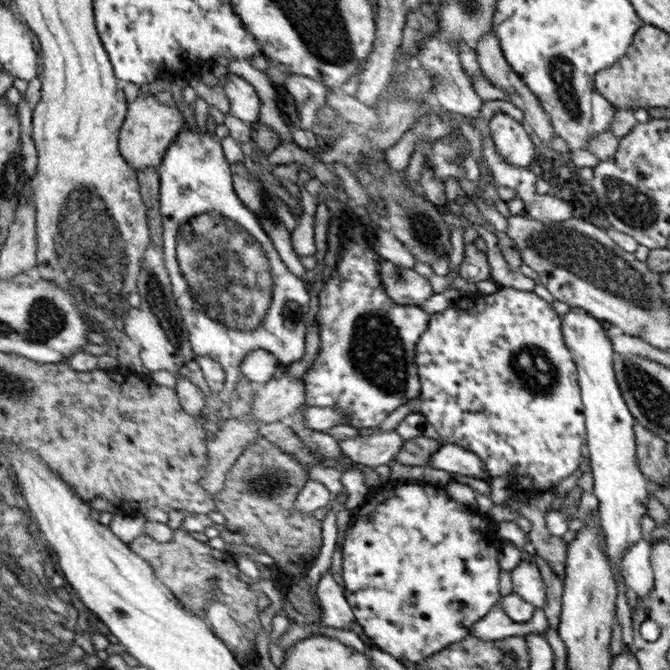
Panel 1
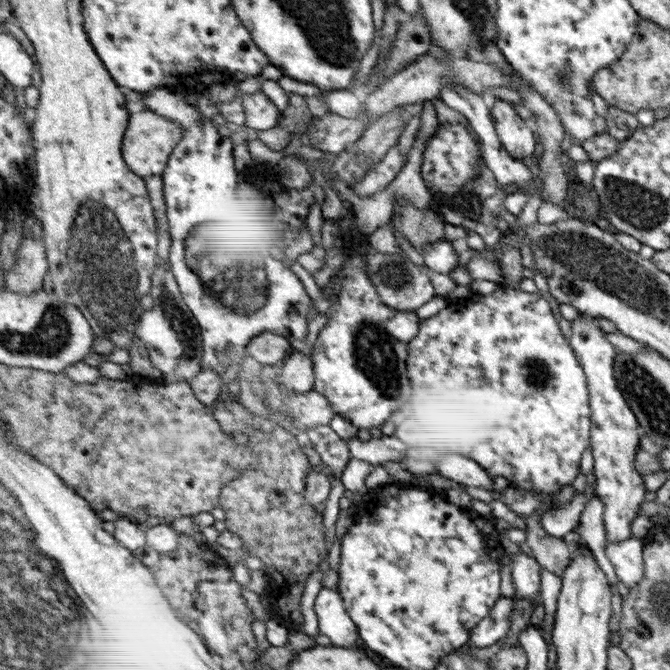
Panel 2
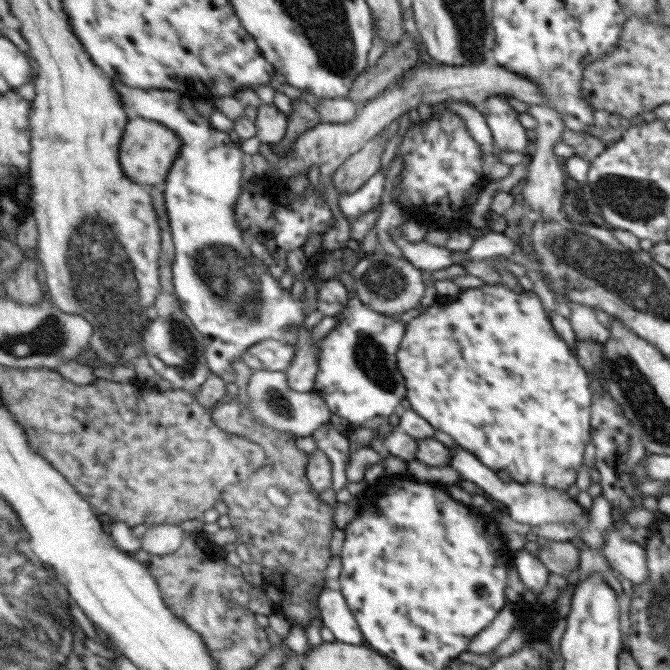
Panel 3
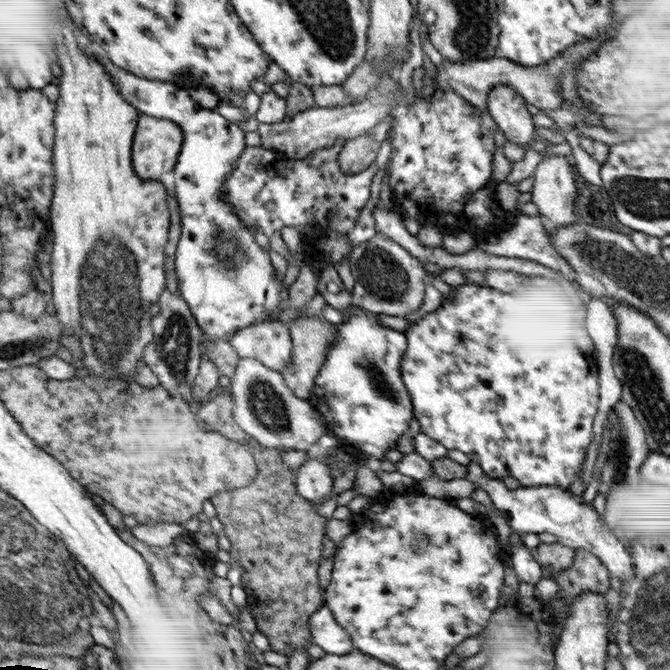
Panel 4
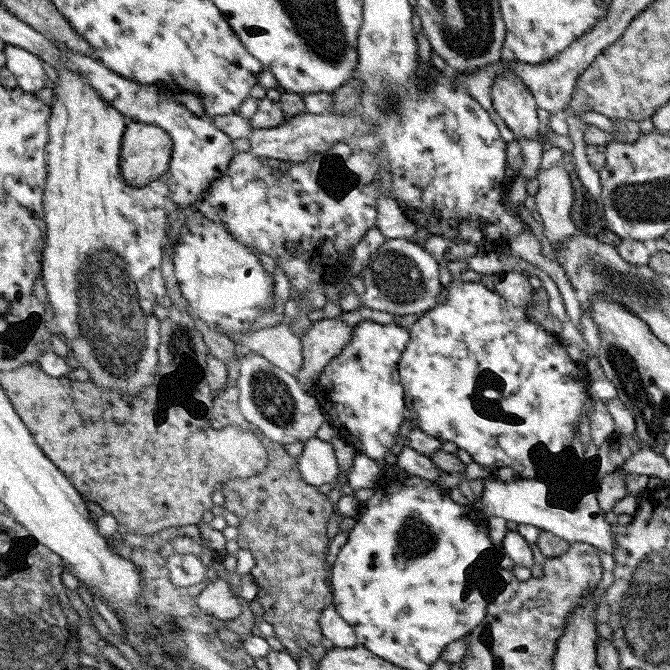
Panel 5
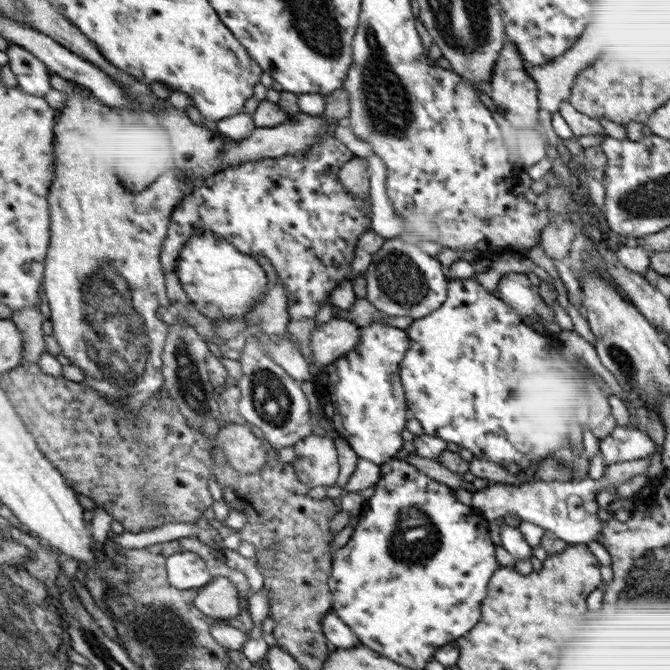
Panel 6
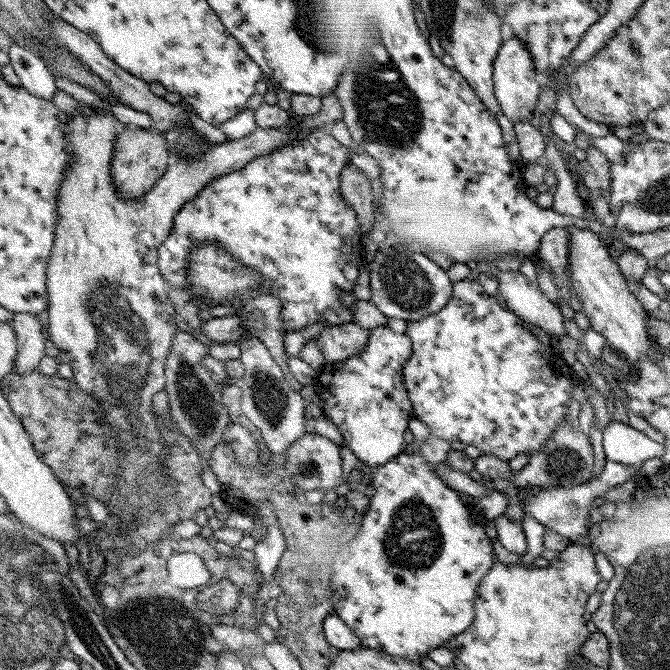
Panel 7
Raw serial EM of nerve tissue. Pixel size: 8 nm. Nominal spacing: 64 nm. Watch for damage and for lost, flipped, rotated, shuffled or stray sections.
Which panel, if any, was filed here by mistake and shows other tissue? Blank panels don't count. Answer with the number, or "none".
none

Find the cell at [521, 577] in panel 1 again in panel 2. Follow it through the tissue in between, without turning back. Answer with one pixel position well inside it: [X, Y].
[526, 572]

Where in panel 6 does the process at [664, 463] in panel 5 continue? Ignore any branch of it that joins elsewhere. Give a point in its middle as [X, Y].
[570, 510]

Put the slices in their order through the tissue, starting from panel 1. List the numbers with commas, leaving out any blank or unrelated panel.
1, 2, 3, 4, 5, 6, 7

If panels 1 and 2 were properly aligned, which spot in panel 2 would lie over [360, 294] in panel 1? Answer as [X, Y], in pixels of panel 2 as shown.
[358, 292]

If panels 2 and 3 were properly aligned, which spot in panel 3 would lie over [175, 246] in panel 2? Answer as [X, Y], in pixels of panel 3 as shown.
[177, 259]

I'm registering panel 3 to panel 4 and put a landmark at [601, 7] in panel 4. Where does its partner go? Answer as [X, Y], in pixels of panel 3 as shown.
[601, 6]

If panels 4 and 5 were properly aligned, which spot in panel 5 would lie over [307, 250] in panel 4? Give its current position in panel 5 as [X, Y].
[314, 259]

